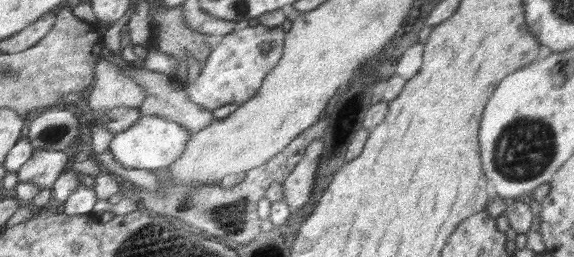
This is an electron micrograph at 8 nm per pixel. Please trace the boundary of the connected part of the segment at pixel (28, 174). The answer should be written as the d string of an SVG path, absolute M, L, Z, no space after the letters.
M39 150L18 171L19 183L33 183L43 188L55 188L61 173L73 163L71 151Z

